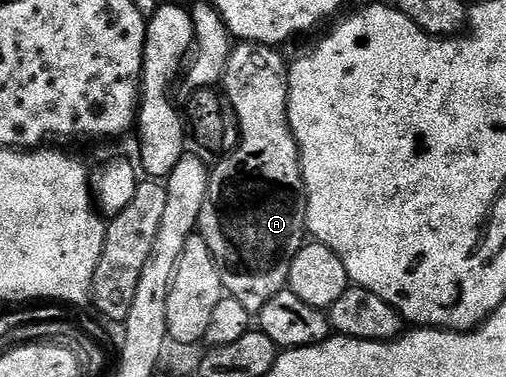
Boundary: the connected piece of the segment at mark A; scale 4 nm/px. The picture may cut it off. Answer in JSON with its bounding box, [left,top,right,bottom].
[197,41,307,315]

